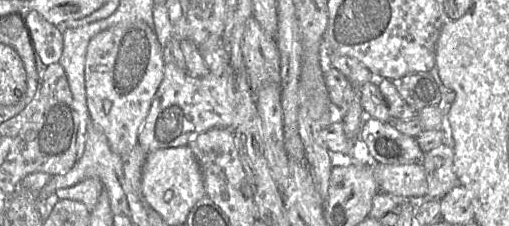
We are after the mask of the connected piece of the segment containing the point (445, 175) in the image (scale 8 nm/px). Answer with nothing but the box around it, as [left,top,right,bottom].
[420,144,459,199]

